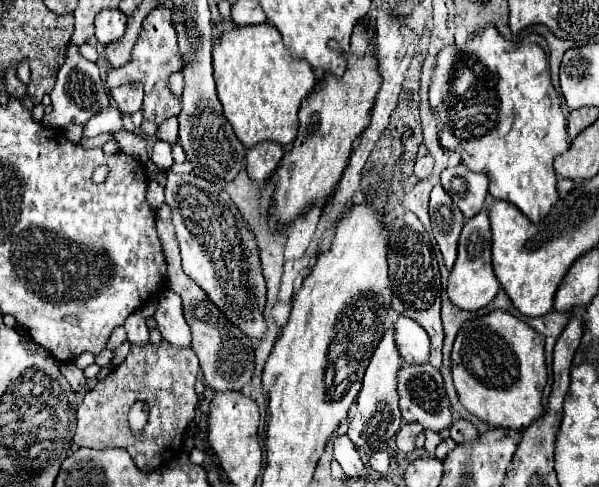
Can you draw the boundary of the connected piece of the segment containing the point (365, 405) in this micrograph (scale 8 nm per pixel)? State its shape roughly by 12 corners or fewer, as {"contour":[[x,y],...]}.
{"contour":[[386,327],[348,437],[378,449],[400,429],[394,327]]}

